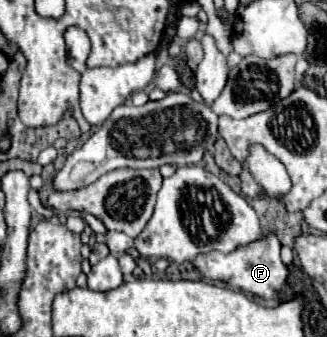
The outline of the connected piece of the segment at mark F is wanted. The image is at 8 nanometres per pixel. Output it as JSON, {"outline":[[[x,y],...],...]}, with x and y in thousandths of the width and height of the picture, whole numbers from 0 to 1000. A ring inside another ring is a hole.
{"outline":[[[817,688],[817,700],[804,712],[780,712],[743,736],[719,736],[719,748],[694,748],[694,754],[633,748],[633,754],[584,772],[584,783],[633,831],[670,831],[670,837],[700,843],[706,855],[737,855],[743,866],[829,890],[835,872],[853,872],[865,861],[878,819],[884,819],[884,801],[859,777],[853,748],[859,748],[853,700],[841,688]]]}

